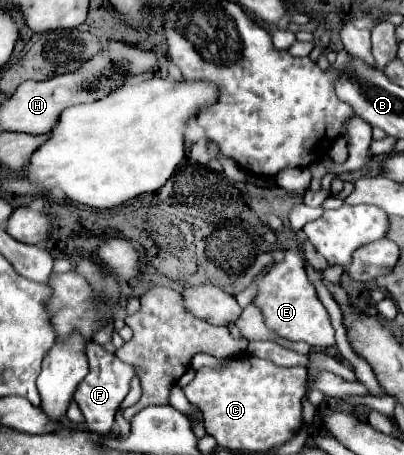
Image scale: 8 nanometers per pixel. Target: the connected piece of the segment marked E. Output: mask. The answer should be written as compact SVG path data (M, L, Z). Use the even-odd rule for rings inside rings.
M286 251L286 257L280 263L272 263L262 271L256 285L258 293L252 299L252 303L262 311L264 323L270 331L288 341L306 341L312 347L334 345L334 327L324 305L316 295L314 285L306 277L300 251Z

